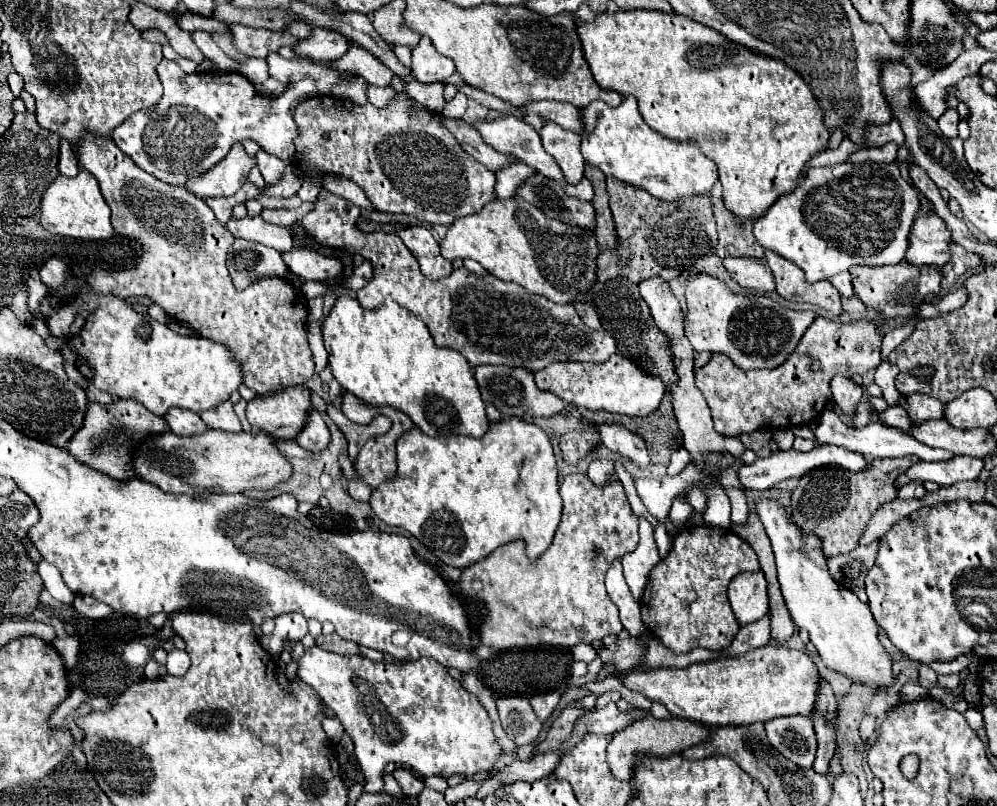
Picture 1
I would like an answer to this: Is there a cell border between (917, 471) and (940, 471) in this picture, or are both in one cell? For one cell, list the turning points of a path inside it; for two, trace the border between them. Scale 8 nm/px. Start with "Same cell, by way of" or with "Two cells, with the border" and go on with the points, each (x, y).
Same cell, by way of (929, 471)

